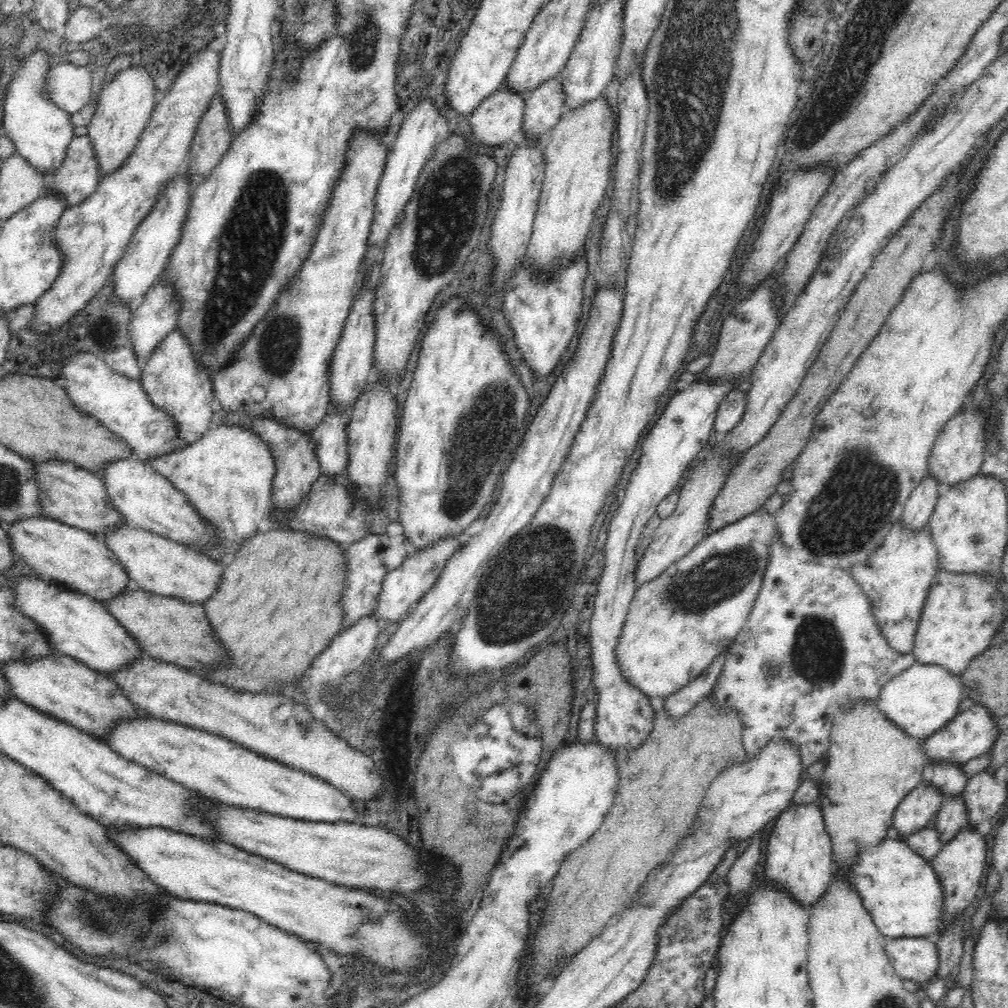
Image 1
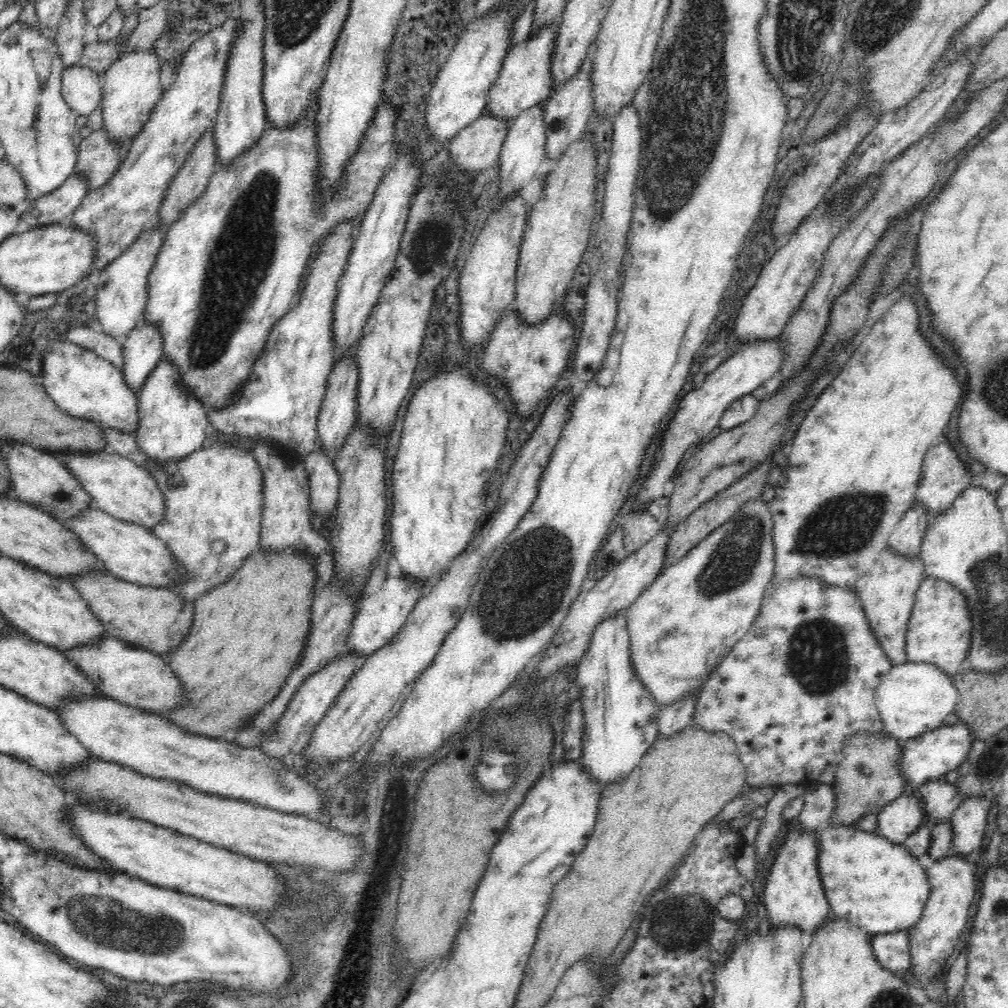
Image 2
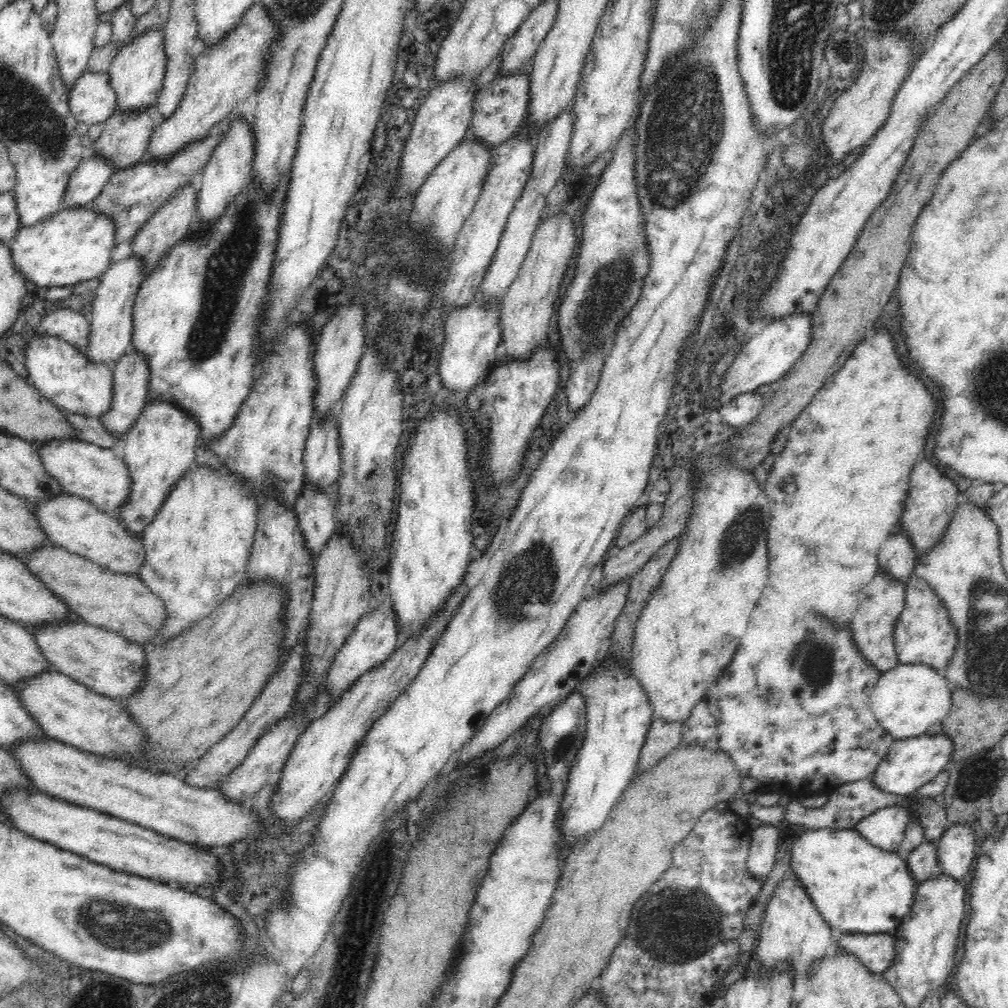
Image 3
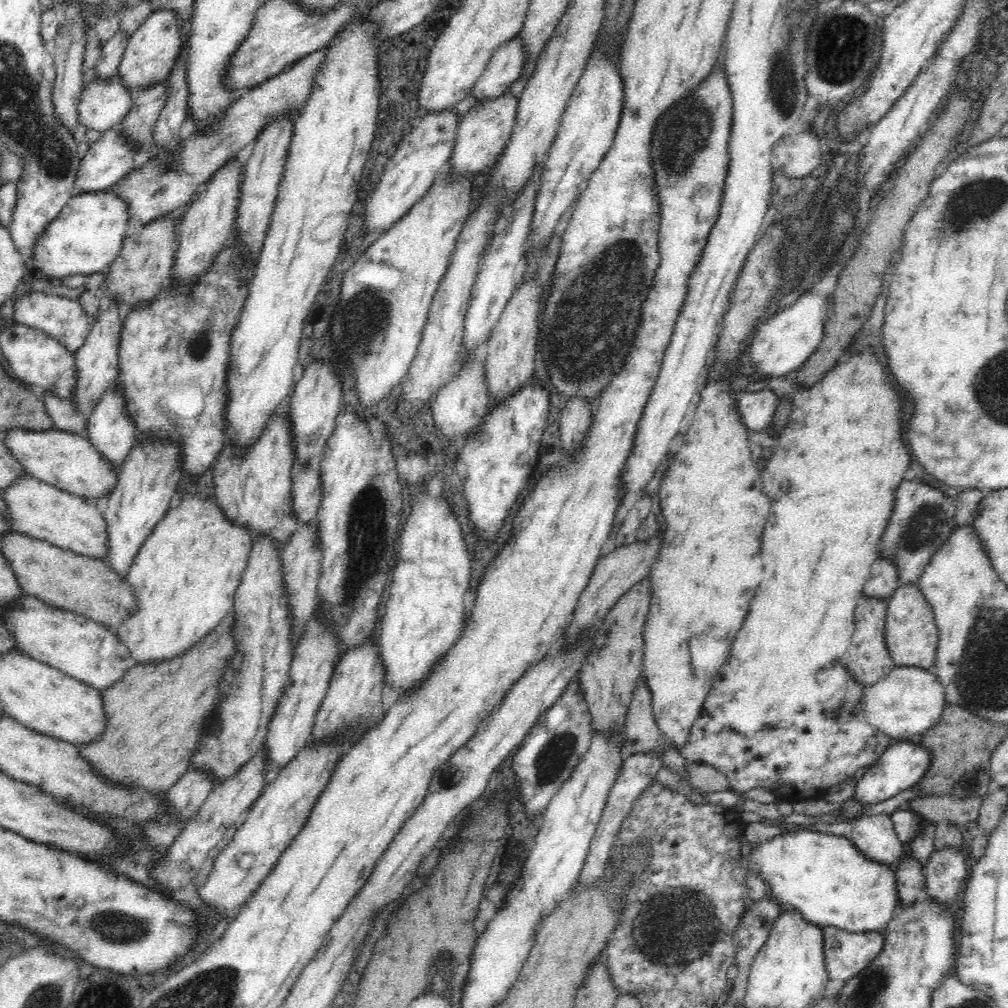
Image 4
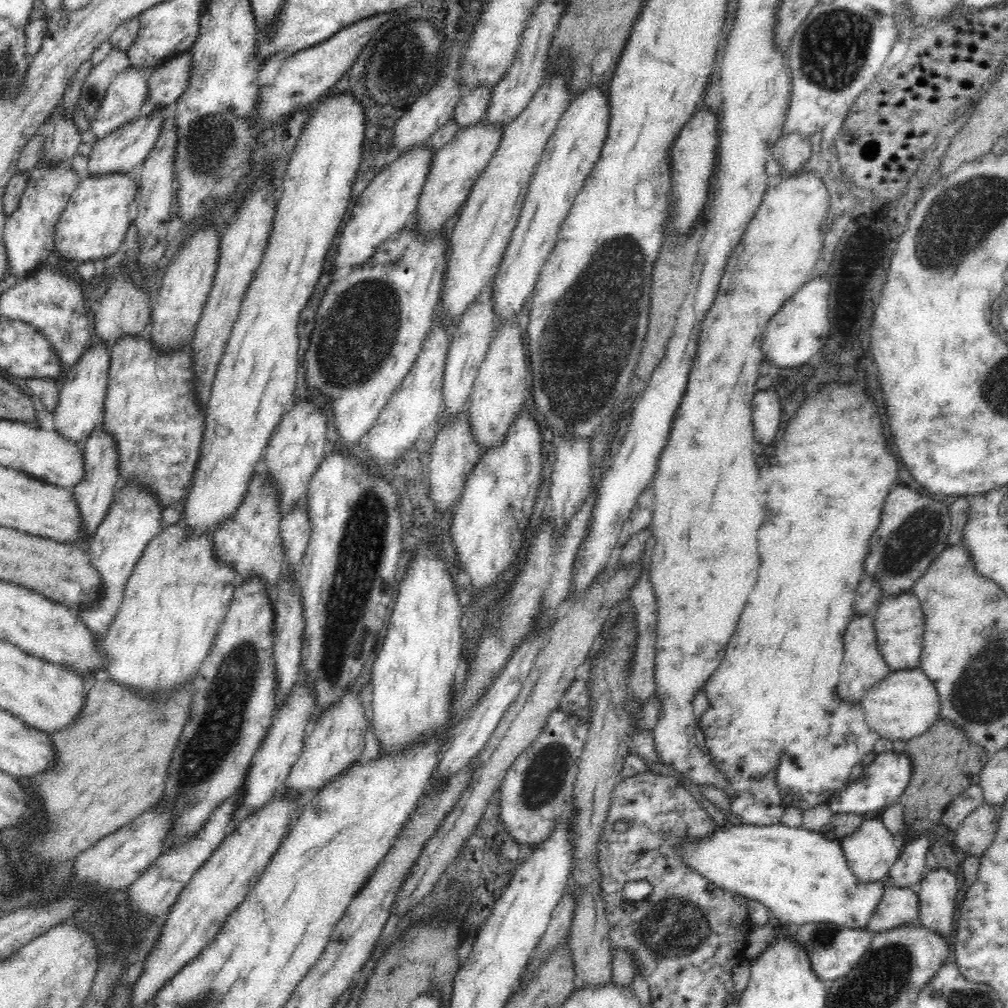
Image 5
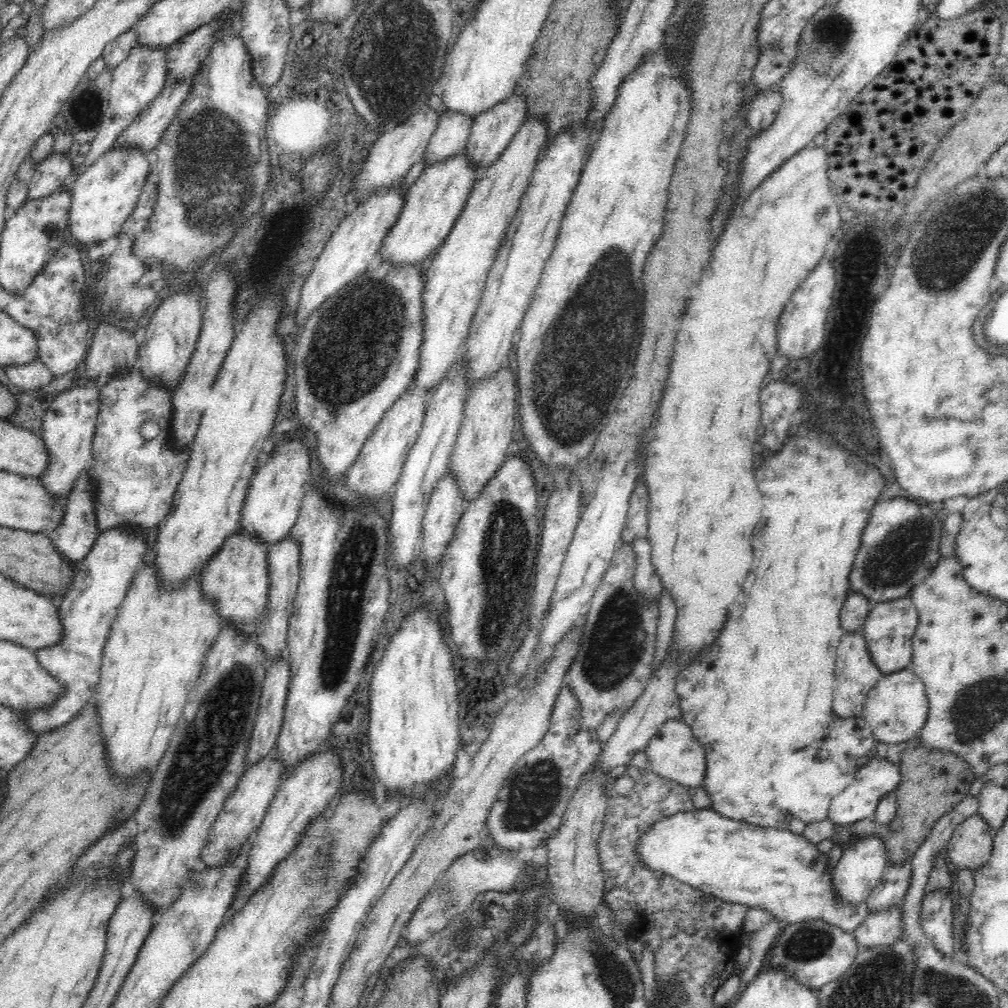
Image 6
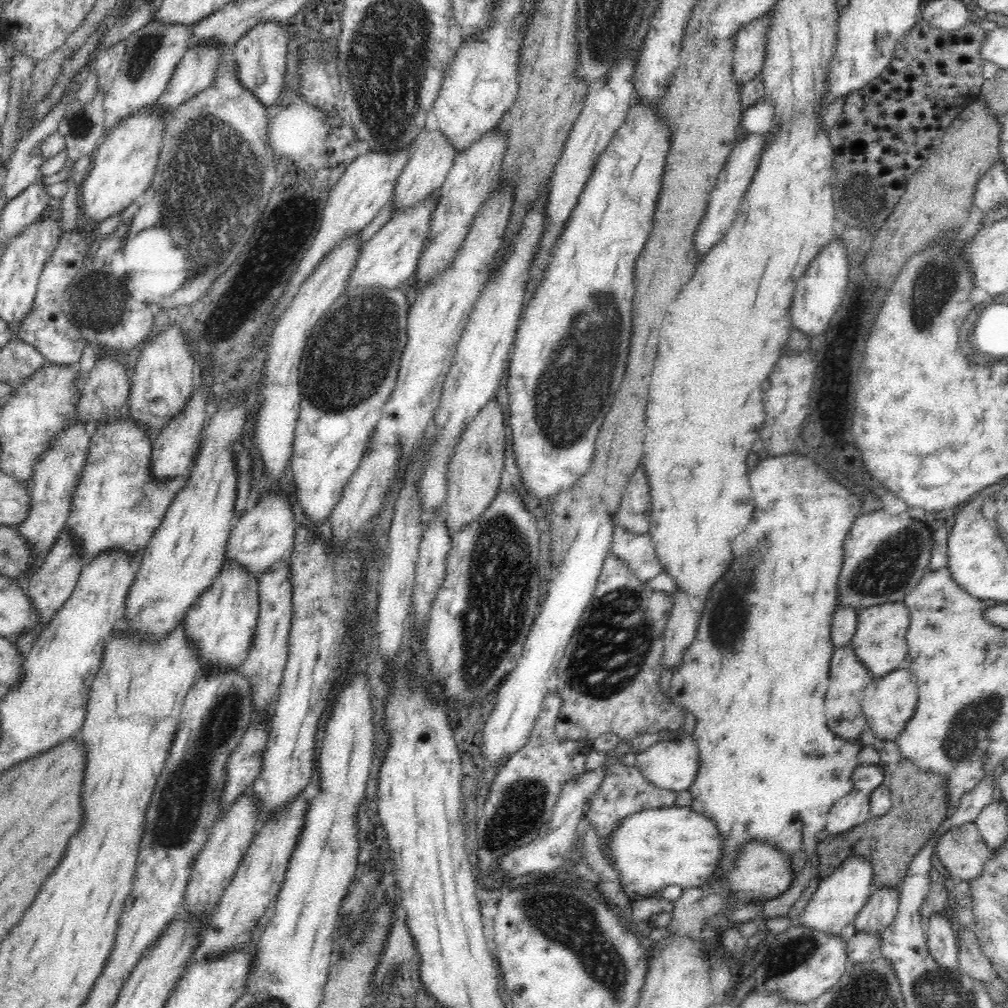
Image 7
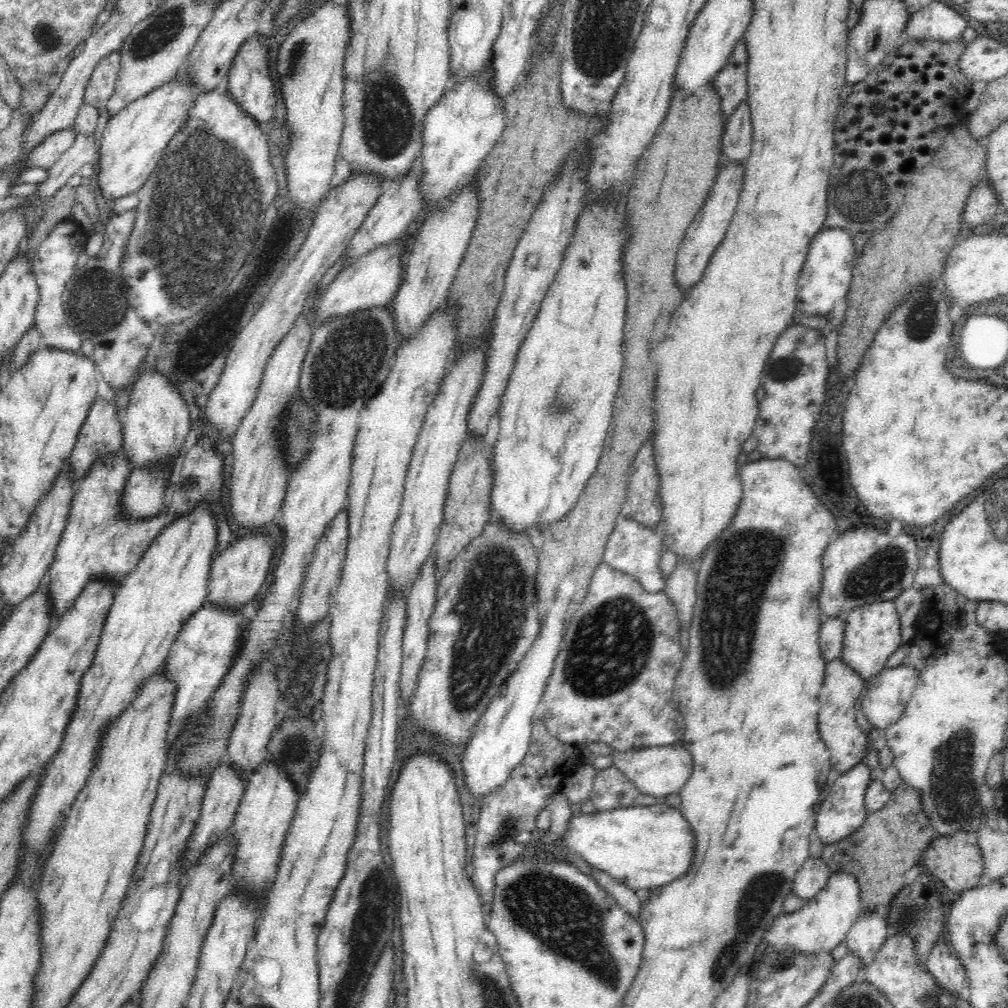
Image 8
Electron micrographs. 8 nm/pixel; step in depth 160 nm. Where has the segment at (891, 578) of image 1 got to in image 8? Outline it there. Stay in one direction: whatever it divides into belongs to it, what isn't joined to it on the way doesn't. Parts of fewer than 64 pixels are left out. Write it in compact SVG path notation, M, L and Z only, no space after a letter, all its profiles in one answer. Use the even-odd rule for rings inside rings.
M842 659L827 662L824 670L824 682L818 694L818 734L830 751L829 767L838 773L849 771L856 764L862 763L869 744L868 733L856 723L856 699L860 696L864 679L853 671Z

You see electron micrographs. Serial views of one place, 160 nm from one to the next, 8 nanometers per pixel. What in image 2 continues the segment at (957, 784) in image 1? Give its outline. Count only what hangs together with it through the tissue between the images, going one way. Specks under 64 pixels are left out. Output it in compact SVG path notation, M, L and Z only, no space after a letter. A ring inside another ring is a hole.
M942 778L918 787L920 796L922 796L924 821L931 826L942 821L949 821L952 813L962 802L962 797L954 784L946 783Z

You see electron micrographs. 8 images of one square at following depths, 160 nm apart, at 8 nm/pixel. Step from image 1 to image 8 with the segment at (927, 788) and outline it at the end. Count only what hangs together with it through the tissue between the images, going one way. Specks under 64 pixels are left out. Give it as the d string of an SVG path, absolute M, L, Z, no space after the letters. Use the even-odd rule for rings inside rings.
M831 873L826 886L805 906L776 917L770 930L764 934L764 941L774 947L778 956L784 952L794 952L797 956L814 956L820 952L831 954L838 944L845 941L851 926L862 920L863 913L856 877L850 873Z

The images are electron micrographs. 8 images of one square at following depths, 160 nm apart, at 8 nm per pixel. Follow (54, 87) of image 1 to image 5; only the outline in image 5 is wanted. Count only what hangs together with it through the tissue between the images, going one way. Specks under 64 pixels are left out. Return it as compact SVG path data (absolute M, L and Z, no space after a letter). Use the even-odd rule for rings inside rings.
M131 64L118 72L114 77L114 80L107 88L106 97L102 100L98 112L94 115L94 118L89 121L90 130L98 139L110 134L116 128L126 125L133 118L136 118L144 108L148 100L148 79L150 76L150 70L145 68L134 68Z

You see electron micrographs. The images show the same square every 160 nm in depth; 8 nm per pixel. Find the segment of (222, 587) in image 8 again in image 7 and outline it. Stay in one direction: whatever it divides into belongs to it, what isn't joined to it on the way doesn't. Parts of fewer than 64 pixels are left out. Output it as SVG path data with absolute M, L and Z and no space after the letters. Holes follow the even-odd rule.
M276 489L272 490L272 494L264 496L252 510L233 521L224 563L238 563L242 569L258 576L266 574L270 566L283 558L286 551L292 548L297 533L292 504Z

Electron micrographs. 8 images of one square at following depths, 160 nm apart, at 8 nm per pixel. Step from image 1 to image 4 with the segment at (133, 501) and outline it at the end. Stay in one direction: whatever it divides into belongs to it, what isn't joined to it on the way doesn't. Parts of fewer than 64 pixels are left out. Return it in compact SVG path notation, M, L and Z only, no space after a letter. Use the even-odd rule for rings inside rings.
M14 428L2 432L1 438L10 455L21 464L25 473L45 484L86 499L108 496L117 485L117 470L97 452L86 437L54 428L44 431Z

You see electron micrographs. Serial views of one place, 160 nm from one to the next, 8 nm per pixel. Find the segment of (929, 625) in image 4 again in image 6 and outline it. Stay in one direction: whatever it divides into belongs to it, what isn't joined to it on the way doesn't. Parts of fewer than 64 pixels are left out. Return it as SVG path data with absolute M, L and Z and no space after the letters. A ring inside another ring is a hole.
M910 596L875 603L861 629L872 662L883 675L906 669L912 656L912 636L918 626L918 611Z

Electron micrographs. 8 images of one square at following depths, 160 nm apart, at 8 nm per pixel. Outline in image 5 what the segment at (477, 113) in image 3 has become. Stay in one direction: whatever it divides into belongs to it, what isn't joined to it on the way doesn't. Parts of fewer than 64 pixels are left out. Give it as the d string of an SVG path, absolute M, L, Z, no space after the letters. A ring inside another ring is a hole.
M479 123L458 129L453 139L437 150L430 162L430 172L426 174L424 186L418 196L418 206L411 219L409 227L418 238L432 240L444 229L448 220L457 216L461 206L470 194L473 184L484 172L488 162L500 144L503 128L492 123Z

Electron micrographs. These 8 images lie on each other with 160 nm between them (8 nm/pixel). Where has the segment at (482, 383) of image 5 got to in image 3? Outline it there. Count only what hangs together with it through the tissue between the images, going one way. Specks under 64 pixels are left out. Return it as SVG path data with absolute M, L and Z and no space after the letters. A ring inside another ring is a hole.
M562 212L540 222L533 233L526 258L500 302L500 353L503 358L518 361L529 357L546 343L546 333L554 314L554 304L559 300L564 270L570 266L578 244L574 224Z

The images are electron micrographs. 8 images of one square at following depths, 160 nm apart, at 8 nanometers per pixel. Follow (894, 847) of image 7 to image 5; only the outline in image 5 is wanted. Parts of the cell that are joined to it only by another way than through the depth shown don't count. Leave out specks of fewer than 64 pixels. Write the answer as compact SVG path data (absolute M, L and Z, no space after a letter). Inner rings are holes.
M937 720L922 734L906 740L903 752L912 761L912 772L908 784L897 799L904 811L901 838L909 837L913 841L914 838L930 834L935 825L940 825L945 808L965 788L978 785L979 774L990 756L986 749L972 745L966 733L948 720Z

